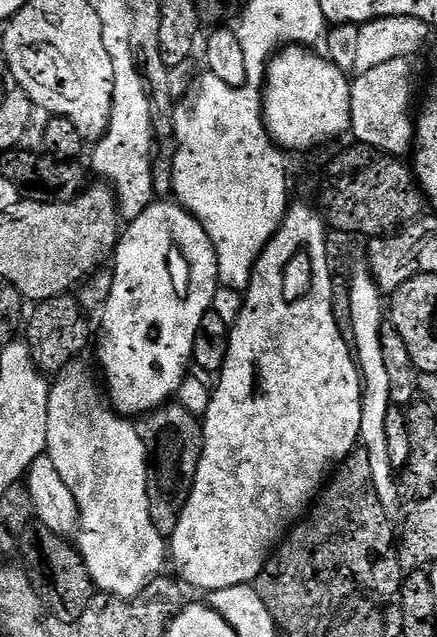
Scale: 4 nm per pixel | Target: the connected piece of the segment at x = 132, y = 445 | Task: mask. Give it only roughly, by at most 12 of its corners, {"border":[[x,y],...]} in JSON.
{"border":[[98,371],[52,379],[46,451],[98,591],[162,573],[147,444]]}

